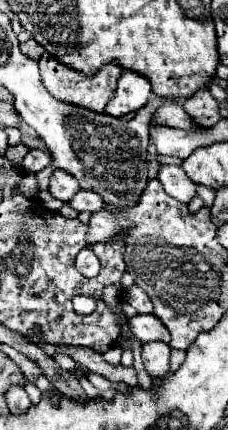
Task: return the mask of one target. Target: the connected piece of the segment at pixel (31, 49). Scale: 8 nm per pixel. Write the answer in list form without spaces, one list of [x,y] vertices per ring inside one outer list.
[[[28,38],[24,44],[20,44],[20,50],[38,62],[42,82],[56,100],[62,100],[62,102],[68,102],[68,104],[74,104],[74,106],[80,106],[92,112],[104,112],[106,104],[112,100],[112,94],[116,90],[116,84],[122,72],[120,66],[116,66],[116,62],[110,62],[108,66],[104,66],[104,70],[100,70],[96,78],[84,78],[84,74],[76,74],[76,70],[68,70],[66,66],[60,66],[60,62],[52,60],[52,56],[34,38]]]

